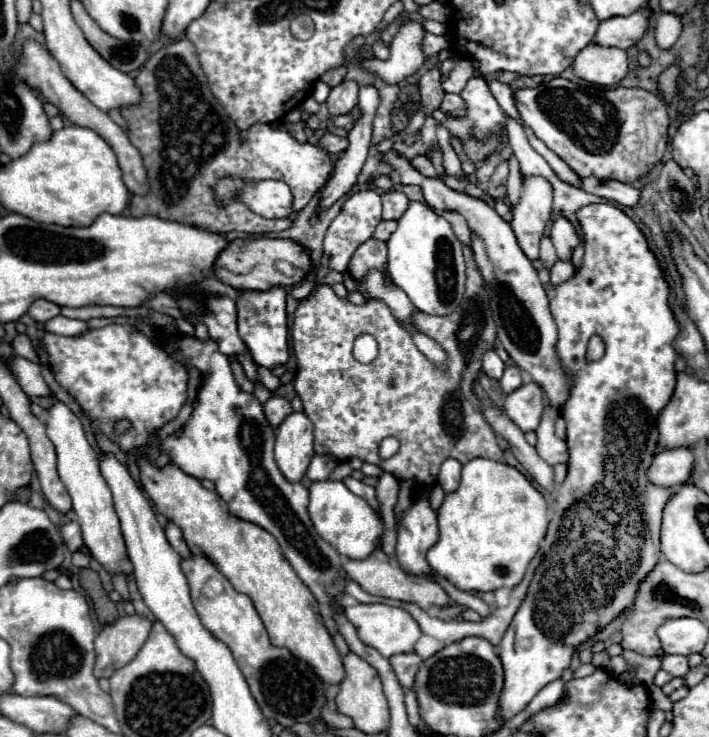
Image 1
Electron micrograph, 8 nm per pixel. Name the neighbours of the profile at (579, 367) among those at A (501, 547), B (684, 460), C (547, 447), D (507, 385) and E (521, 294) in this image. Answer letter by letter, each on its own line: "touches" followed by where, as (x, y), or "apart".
A: touches (545, 532)
B: touches (651, 482)
C: touches (567, 451)
D: apart
E: touches (556, 347)

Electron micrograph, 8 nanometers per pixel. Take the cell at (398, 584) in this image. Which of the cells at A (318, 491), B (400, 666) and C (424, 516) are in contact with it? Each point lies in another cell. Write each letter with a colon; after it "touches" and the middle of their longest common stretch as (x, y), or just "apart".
A: touches (360, 559)
B: apart
C: touches (406, 570)

